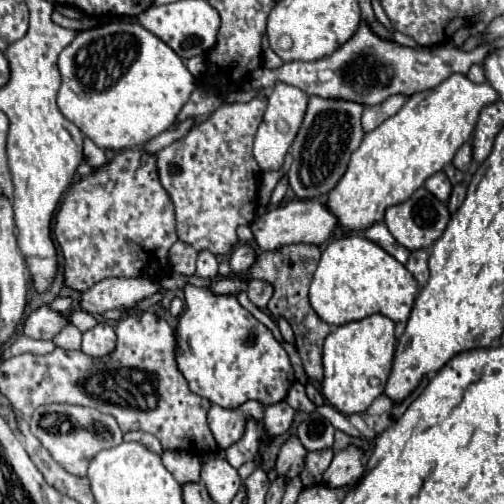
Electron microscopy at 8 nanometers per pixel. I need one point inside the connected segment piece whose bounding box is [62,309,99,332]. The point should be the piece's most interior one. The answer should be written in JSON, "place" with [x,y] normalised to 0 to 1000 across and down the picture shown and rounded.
{"place":[165,635]}

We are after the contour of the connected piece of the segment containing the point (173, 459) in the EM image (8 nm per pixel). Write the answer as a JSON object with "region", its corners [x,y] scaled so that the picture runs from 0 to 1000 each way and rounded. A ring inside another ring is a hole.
{"region":[[[327,893],[323,897],[323,921],[327,929],[347,944],[347,952],[355,960],[371,960],[371,956],[395,956],[399,944],[399,917],[391,905],[375,901],[375,897],[359,897],[359,893]]]}

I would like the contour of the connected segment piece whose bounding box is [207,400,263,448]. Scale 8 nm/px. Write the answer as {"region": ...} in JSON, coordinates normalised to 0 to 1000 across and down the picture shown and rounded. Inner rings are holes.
{"region":[[[490,794],[470,810],[438,810],[423,802],[411,821],[419,857],[438,889],[450,889],[462,877],[478,873],[486,841],[494,833],[518,833],[518,829],[522,829],[522,802],[510,794]]]}

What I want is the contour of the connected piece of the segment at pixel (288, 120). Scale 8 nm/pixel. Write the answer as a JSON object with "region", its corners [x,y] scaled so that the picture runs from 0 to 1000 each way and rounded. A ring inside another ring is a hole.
{"region":[[[554,163],[538,179],[530,218],[526,218],[522,242],[518,242],[514,258],[510,258],[506,286],[502,286],[502,310],[506,310],[518,341],[550,341],[550,337],[558,337],[562,313],[565,313],[565,306],[569,306],[569,298],[573,298],[573,290],[577,290],[581,274],[589,270],[593,250],[601,242],[609,202],[613,202],[613,190],[601,187],[601,179],[593,179],[585,171],[573,171],[573,167]]]}

